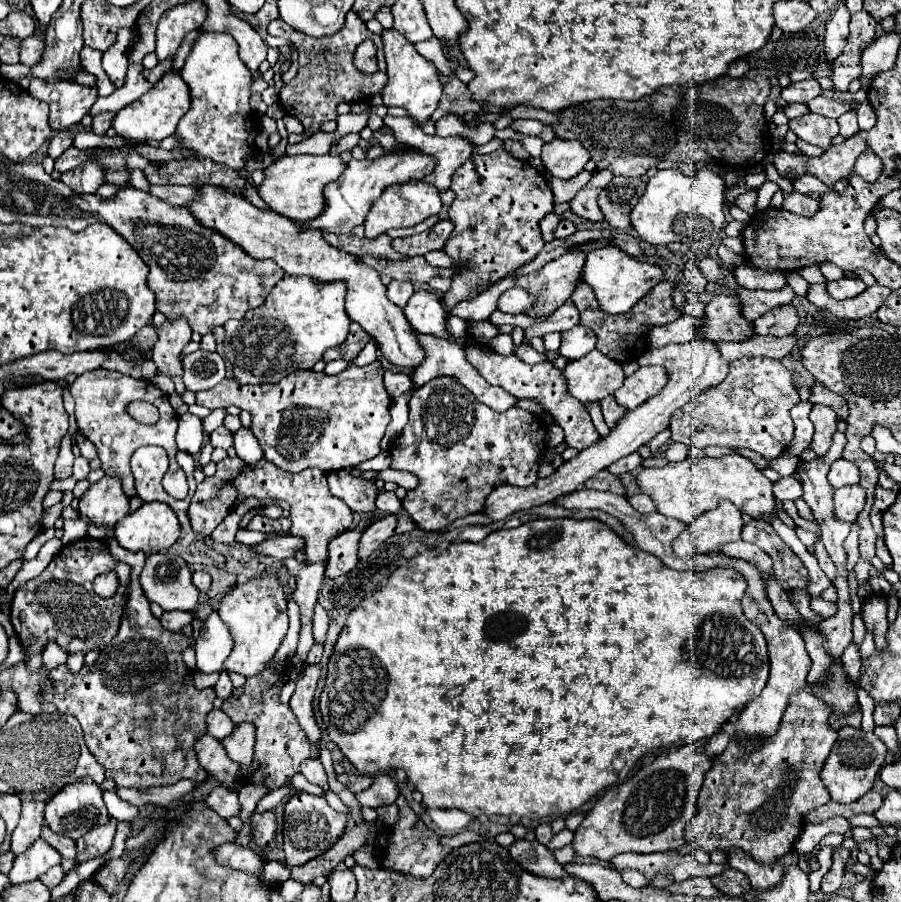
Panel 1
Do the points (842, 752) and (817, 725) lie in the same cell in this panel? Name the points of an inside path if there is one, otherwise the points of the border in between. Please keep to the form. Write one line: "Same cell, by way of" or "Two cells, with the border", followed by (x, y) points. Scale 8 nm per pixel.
Two cells, with the border (831, 800), (827, 788), (821, 781), (820, 774), (827, 757), (833, 750), (833, 745), (838, 737), (837, 732)

